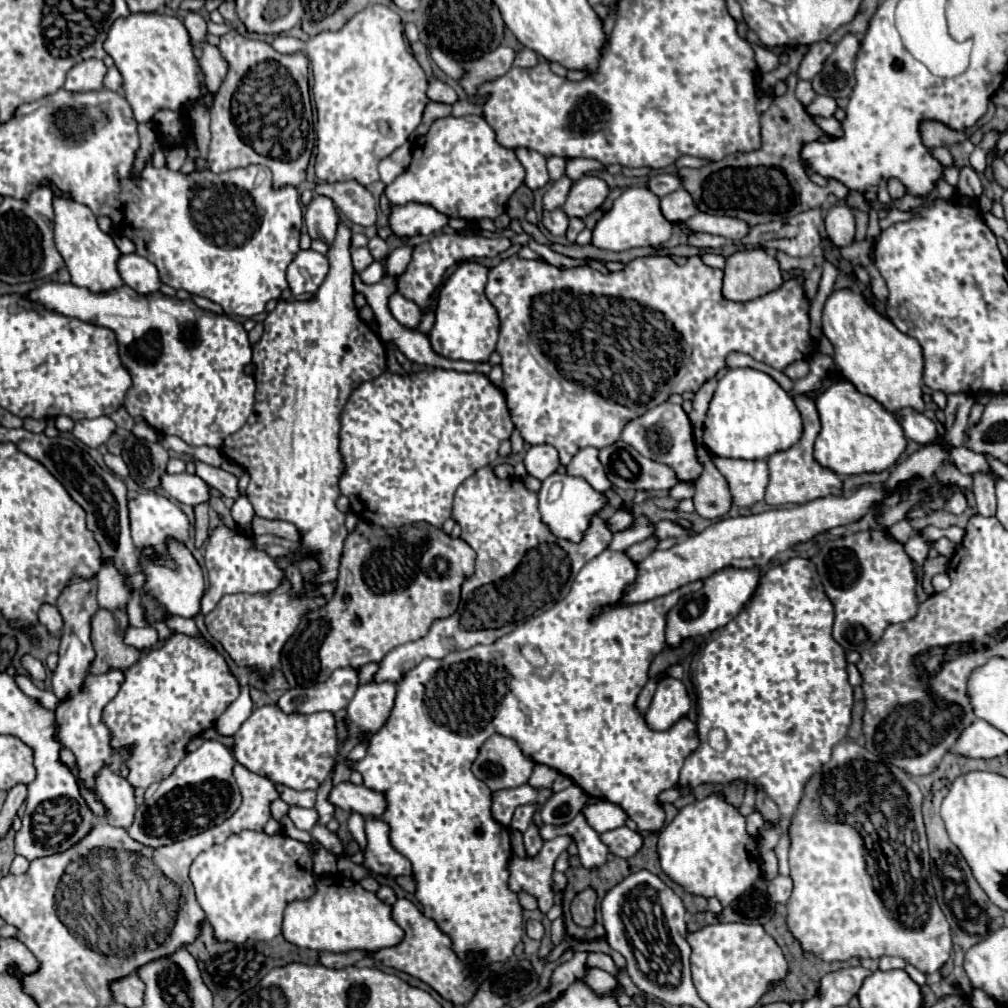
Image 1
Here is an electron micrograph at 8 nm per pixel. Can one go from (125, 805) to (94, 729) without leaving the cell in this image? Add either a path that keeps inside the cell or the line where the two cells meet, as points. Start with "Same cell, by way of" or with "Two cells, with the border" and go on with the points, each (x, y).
Two cells, with the border (97, 794), (97, 776), (101, 774), (101, 770), (109, 769), (113, 774), (118, 775), (119, 778), (127, 779)

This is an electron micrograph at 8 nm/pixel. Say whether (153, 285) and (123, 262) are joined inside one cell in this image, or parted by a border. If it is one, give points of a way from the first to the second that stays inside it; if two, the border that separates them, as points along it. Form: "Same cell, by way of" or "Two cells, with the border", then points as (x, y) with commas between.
Same cell, by way of (143, 265)

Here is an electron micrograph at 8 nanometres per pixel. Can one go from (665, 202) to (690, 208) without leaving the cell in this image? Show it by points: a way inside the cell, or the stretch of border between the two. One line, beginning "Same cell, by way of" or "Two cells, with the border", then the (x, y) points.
Same cell, by way of (687, 212)

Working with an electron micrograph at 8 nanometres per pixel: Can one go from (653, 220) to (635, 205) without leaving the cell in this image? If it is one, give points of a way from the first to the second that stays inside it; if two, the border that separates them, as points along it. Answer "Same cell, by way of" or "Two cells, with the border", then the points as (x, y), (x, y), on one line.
Same cell, by way of (642, 215)

